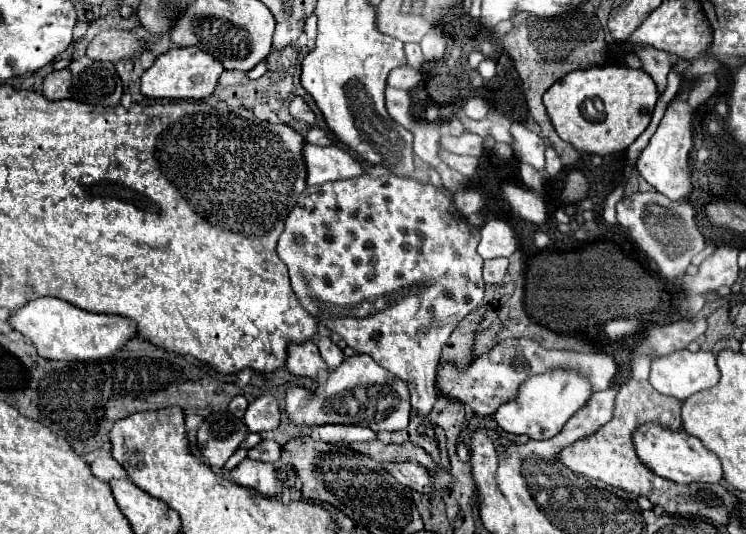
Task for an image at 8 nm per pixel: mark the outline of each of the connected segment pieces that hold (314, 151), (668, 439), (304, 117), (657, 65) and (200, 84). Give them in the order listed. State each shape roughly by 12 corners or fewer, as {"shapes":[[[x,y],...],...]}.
{"shapes":[[[303,145],[307,185],[361,175],[337,145]],[[647,423],[639,459],[679,485],[719,483],[721,461],[697,437]],[[293,97],[289,113],[297,121],[315,123],[313,111],[303,97]],[[637,47],[643,71],[659,93],[667,85],[669,55],[653,47]],[[195,47],[169,49],[143,73],[155,99],[207,99],[223,65]]]}

